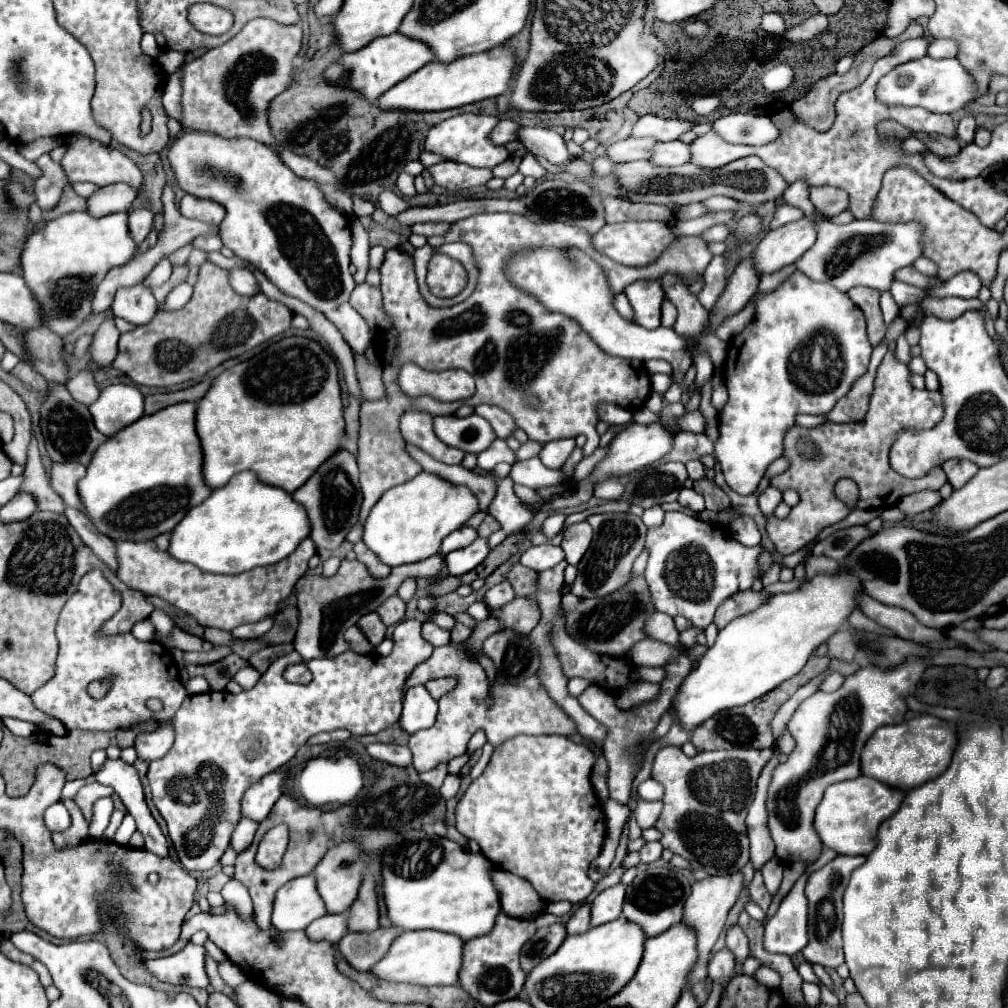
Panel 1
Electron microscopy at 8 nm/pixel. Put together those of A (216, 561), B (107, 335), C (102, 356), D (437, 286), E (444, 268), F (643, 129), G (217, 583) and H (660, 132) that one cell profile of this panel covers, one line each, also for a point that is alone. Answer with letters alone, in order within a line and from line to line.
A
B C
D E
F H
G

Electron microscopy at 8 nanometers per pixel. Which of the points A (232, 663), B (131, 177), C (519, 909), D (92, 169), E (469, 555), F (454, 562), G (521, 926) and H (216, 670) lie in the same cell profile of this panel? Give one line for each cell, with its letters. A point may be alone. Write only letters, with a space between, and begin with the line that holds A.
A H
B D
C
E F
G

